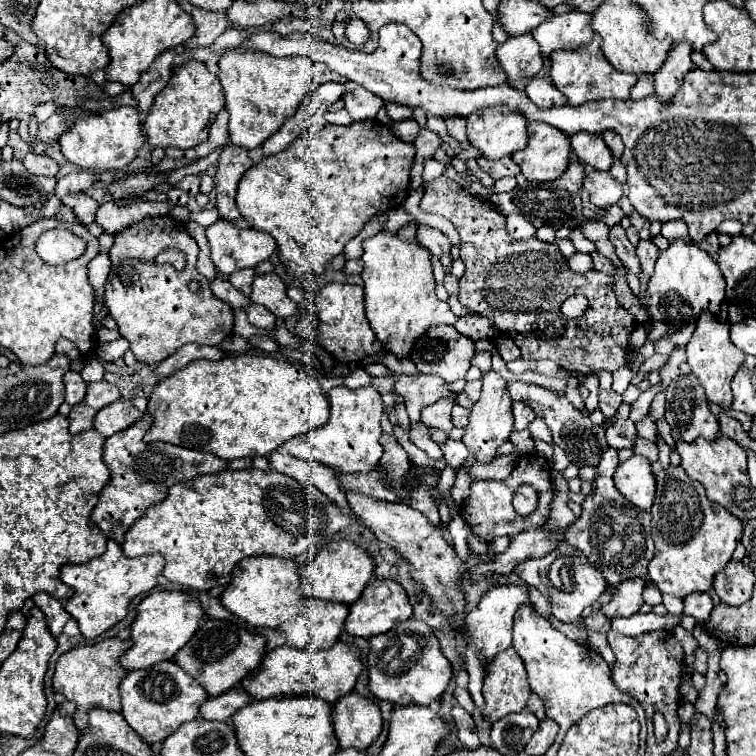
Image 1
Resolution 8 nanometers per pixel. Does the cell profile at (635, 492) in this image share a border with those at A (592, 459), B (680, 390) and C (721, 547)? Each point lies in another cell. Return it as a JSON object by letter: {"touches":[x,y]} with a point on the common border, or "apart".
{"A":"apart","B":"apart","C":{"touches":[655,492]}}

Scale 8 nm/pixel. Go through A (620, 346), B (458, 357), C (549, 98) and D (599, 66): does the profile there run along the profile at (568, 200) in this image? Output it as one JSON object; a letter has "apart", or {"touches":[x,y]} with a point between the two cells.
{"A":{"touches":[495,207]},"B":"apart","C":"apart","D":"apart"}

